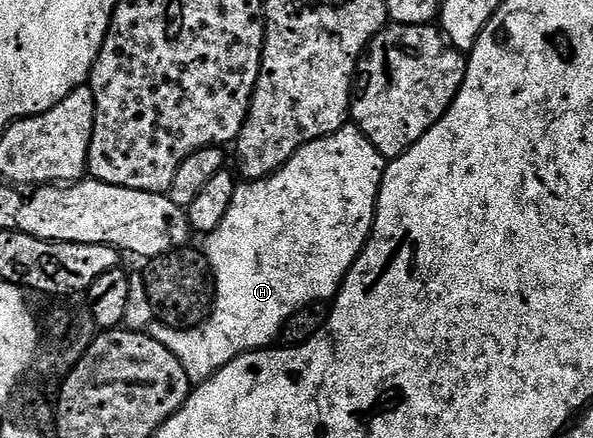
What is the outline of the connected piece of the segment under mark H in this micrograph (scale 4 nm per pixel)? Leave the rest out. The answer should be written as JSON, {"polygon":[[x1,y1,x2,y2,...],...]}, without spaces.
{"polygon":[[347,124,328,136,304,144,275,174,269,174,267,178,261,178,258,182,245,181,243,184,235,185,232,204,228,204,228,213,225,214,224,220,220,220,220,228,216,228,204,238,204,242,206,242,204,253,206,261,210,263,210,273,214,280,214,308,210,311,210,317,195,330,173,330,171,326,165,326,164,323,155,321,148,331,150,337,155,338,160,344,164,344,164,348,168,348,168,352,172,352,172,356,176,356,176,360,180,360,180,368,184,368,190,383,207,382,217,370,224,368,232,360,239,358,241,354,250,354,253,350,269,347,273,343,270,341,273,338,275,341,281,335,282,325,296,312,300,312,300,308,329,303,338,295,339,286,345,280,354,261,362,255,362,249,370,239,370,230,374,226,374,213,378,207,380,184,387,165,387,159,383,158,381,152,371,144,368,136,364,136,364,132,360,132,357,126]]}

